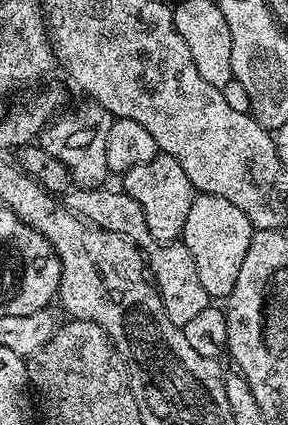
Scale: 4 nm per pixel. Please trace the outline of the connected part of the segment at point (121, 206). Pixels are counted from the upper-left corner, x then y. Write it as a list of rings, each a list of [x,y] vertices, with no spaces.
[[[100,188],[86,192],[72,192],[66,195],[65,205],[76,214],[106,230],[117,232],[134,242],[145,255],[150,277],[165,304],[165,312],[173,324],[184,326],[189,320],[196,318],[200,312],[205,312],[209,299],[201,279],[197,276],[197,264],[193,264],[193,256],[182,241],[156,242],[152,239],[149,224],[145,222],[145,212],[141,212],[141,204],[133,200],[133,196],[123,193],[122,189]]]

